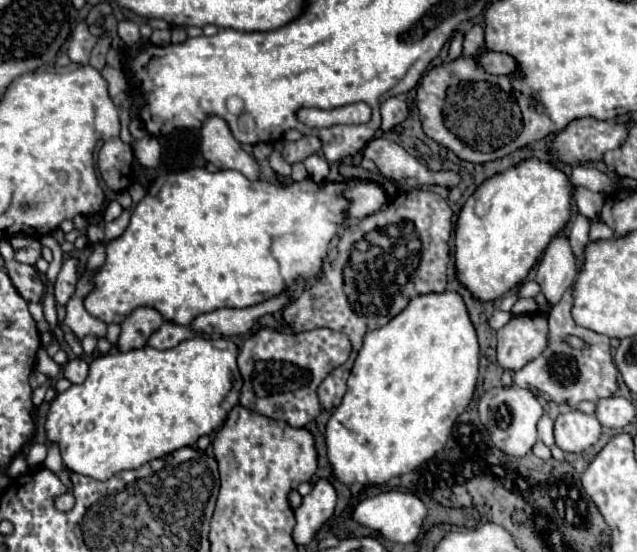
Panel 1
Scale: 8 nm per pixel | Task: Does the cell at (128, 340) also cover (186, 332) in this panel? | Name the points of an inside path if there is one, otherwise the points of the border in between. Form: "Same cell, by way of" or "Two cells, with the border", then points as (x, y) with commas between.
Two cells, with the border (148, 346), (148, 340), (151, 338), (151, 335), (155, 333), (157, 329), (159, 329), (159, 327), (164, 323), (164, 321)

